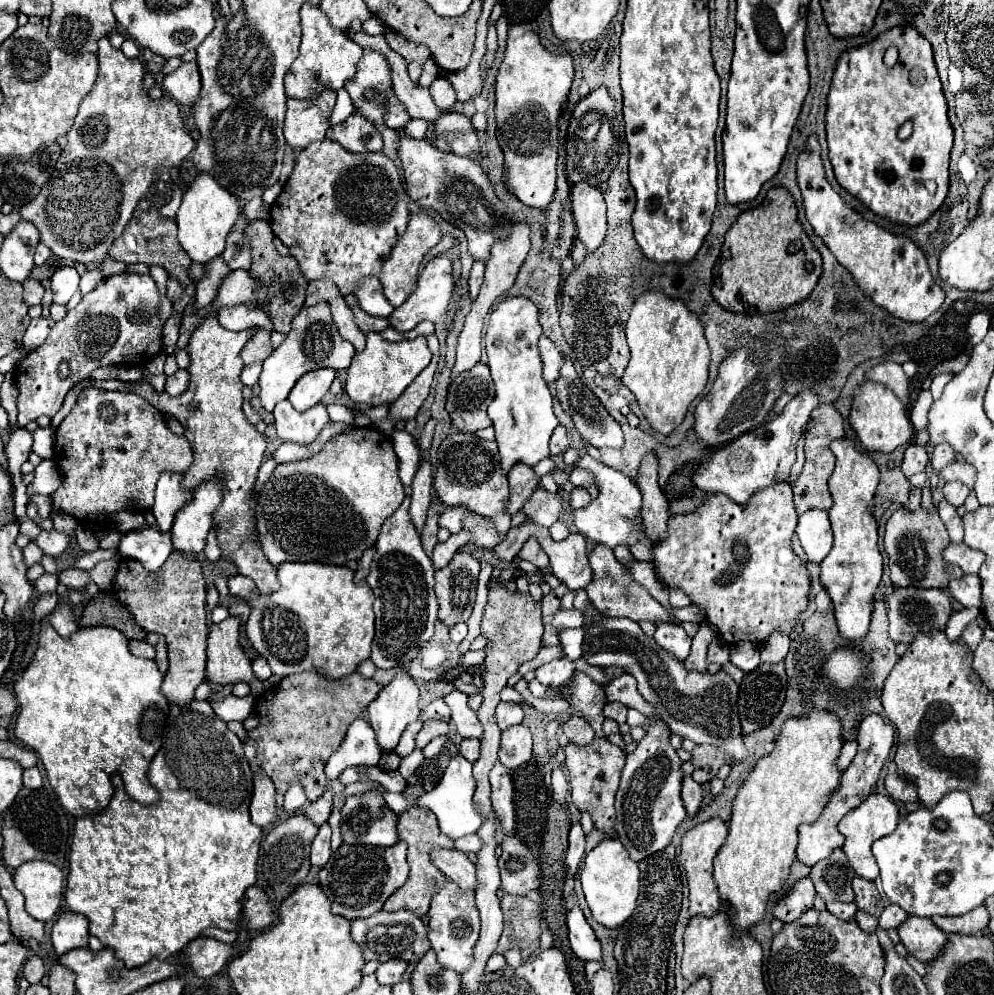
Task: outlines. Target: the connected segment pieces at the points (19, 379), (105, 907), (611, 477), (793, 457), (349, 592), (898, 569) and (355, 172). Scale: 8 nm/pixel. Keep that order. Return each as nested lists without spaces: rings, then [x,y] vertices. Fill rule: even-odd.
[[[123,273],[111,275],[95,291],[87,293],[81,303],[57,321],[45,343],[31,351],[15,367],[15,383],[19,387],[19,427],[41,415],[53,417],[67,391],[87,379],[87,375],[107,365],[143,365],[163,349],[163,319],[159,315],[161,295],[151,275]]]
[[[193,701],[187,707],[171,705],[163,736],[165,736],[162,739],[163,745],[157,751],[157,755],[153,757],[153,761],[149,765],[149,771],[147,771],[147,779],[159,791],[159,801],[151,803],[151,805],[141,805],[141,803],[133,801],[125,793],[121,777],[117,773],[113,773],[111,783],[115,787],[115,793],[113,793],[107,809],[103,809],[97,815],[77,817],[73,843],[71,843],[71,855],[69,855],[69,875],[67,875],[67,889],[65,889],[67,907],[73,913],[81,913],[89,919],[89,933],[93,937],[97,937],[103,943],[103,947],[113,949],[115,957],[119,957],[127,965],[127,969],[141,967],[147,961],[151,961],[153,957],[163,961],[171,955],[181,953],[207,927],[237,931],[239,929],[237,921],[241,919],[241,903],[239,901],[241,901],[243,893],[255,883],[255,877],[257,877],[255,867],[257,867],[257,855],[259,855],[261,827],[253,825],[251,819],[249,819],[249,801],[251,801],[251,793],[253,793],[253,781],[251,781],[251,769],[249,769],[249,761],[245,759],[241,741],[215,715],[215,711],[211,709],[211,705],[207,701]]]
[[[587,453],[577,461],[577,465],[589,469],[599,483],[599,497],[595,501],[591,501],[585,509],[573,511],[575,525],[577,525],[579,533],[589,537],[597,545],[607,545],[609,549],[615,549],[617,545],[625,545],[627,549],[631,549],[641,539],[641,535],[645,533],[645,525],[643,525],[643,519],[641,519],[639,487],[635,485],[635,481],[625,477],[621,471],[611,469],[611,467],[595,461]]]
[[[805,391],[803,395],[791,399],[773,421],[755,427],[753,431],[737,437],[731,445],[715,451],[707,465],[699,467],[693,483],[703,493],[723,493],[737,505],[747,505],[747,501],[751,501],[759,489],[765,489],[775,481],[787,481],[797,461],[797,443],[803,435],[811,411],[817,405],[819,401],[811,391]]]
[[[285,563],[279,565],[281,589],[271,595],[259,595],[255,599],[243,599],[251,607],[247,619],[247,637],[261,657],[267,659],[275,675],[293,675],[303,671],[317,671],[329,675],[331,679],[341,679],[343,675],[355,673],[357,665],[369,659],[371,641],[375,633],[375,613],[373,613],[373,589],[365,583],[353,581],[353,571],[343,565],[315,565],[315,563]]]
[[[923,507],[909,511],[897,509],[887,521],[885,551],[889,555],[891,581],[895,587],[919,587],[919,589],[947,589],[949,581],[963,577],[963,571],[943,561],[943,549],[949,545],[949,535],[943,521],[937,517],[937,509],[927,511]]]
[[[329,139],[317,141],[297,155],[295,169],[271,209],[273,233],[297,259],[303,277],[307,281],[331,279],[343,295],[353,293],[361,277],[381,273],[381,265],[409,221],[407,193],[395,163],[385,153],[351,153]]]

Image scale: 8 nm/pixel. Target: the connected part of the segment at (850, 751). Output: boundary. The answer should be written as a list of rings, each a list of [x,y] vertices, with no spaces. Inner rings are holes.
[[[849,741],[849,743],[843,745],[843,749],[841,749],[839,757],[837,757],[837,765],[839,765],[841,771],[845,771],[845,769],[851,765],[855,753],[857,753],[857,743],[855,743],[855,741]]]

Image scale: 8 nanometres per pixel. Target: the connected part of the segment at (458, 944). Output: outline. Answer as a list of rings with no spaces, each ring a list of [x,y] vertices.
[[[451,881],[439,885],[431,899],[427,937],[431,941],[431,949],[437,953],[437,961],[441,963],[441,967],[453,969],[459,975],[465,973],[473,963],[473,947],[479,939],[479,909],[475,905],[475,891],[463,893],[459,885]]]

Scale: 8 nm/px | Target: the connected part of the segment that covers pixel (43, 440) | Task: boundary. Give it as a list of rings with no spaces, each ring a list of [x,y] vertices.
[[[39,427],[33,433],[33,451],[41,457],[41,459],[51,459],[53,457],[53,445],[55,445],[55,429],[49,427]]]

